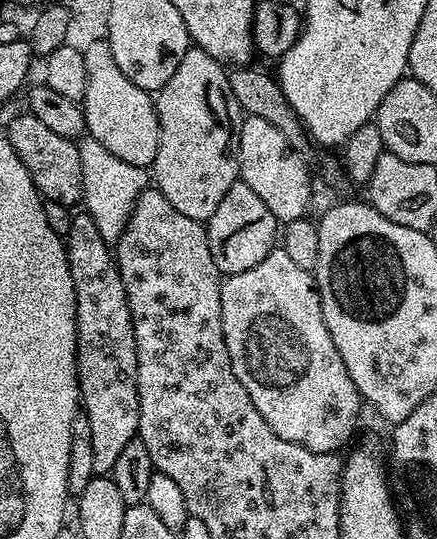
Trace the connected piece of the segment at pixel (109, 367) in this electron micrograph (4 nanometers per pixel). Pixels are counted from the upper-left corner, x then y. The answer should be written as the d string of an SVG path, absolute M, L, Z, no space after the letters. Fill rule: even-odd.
M79 212L70 219L69 233L64 235L63 241L67 252L67 264L71 268L71 278L75 280L75 302L77 304L77 384L79 387L79 402L87 420L91 420L91 445L95 447L95 475L108 475L115 468L115 459L123 453L123 448L132 438L138 437L137 425L139 424L139 396L137 395L137 349L135 348L135 332L131 320L131 308L127 304L127 292L123 288L121 273L117 267L117 259L110 243L103 240L95 222L89 214Z

